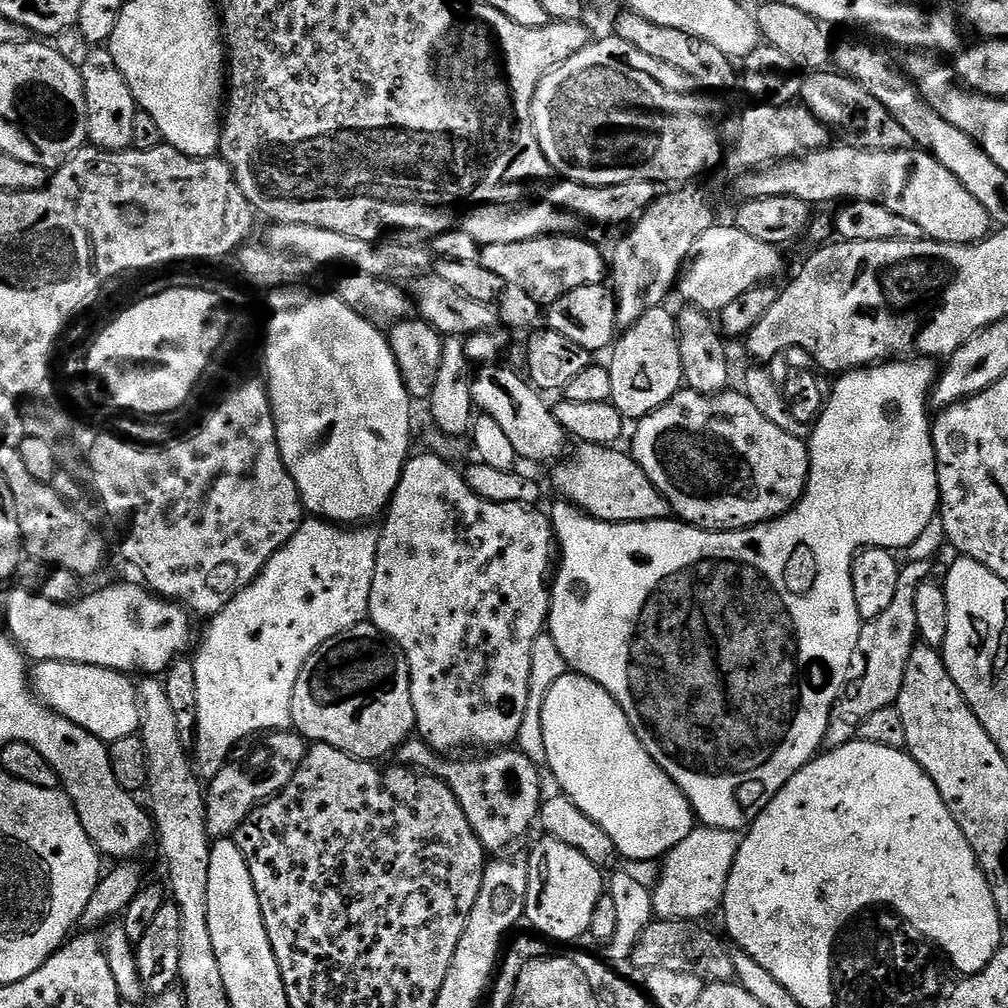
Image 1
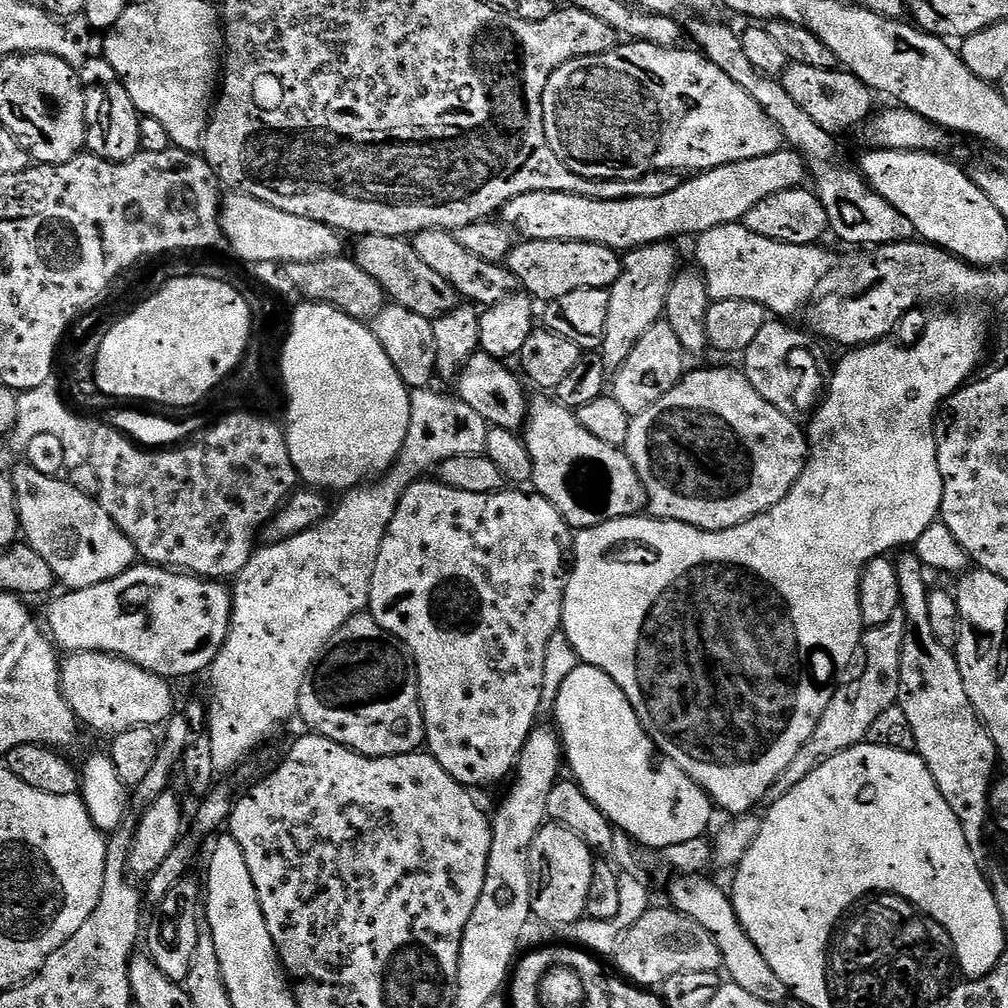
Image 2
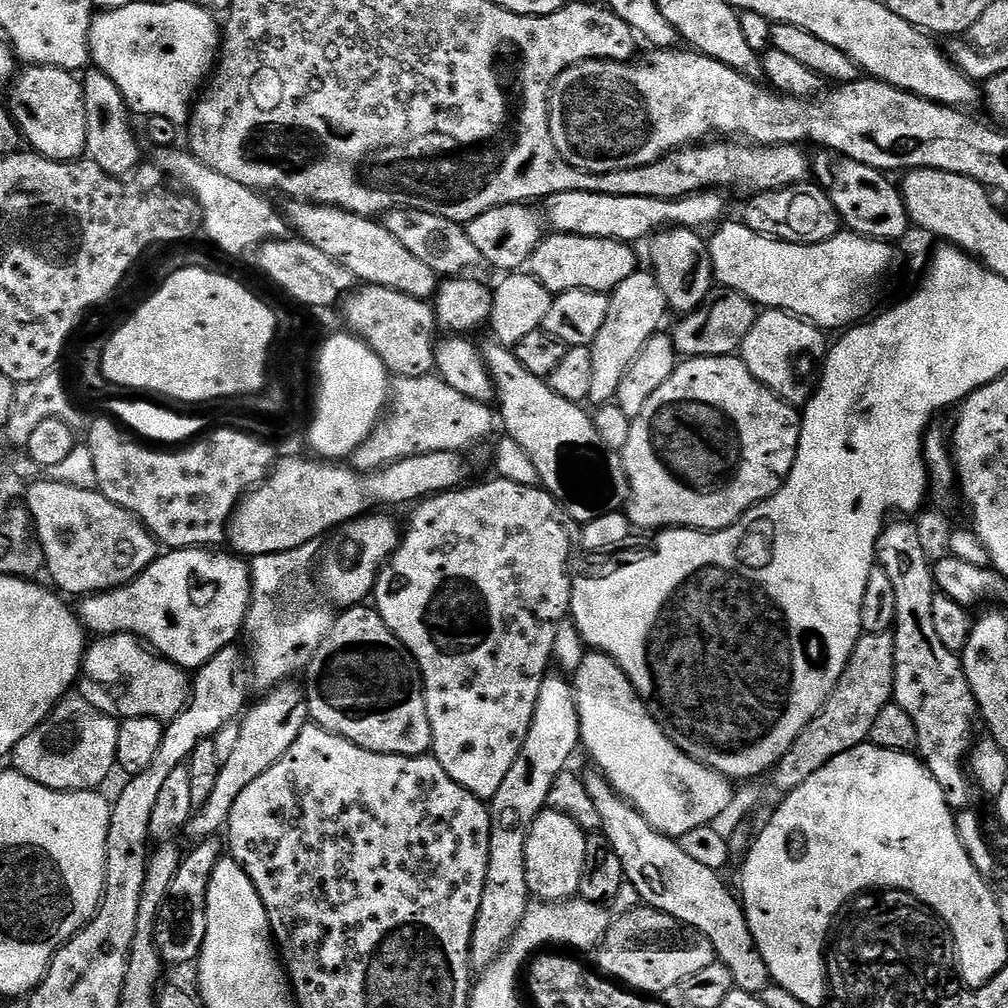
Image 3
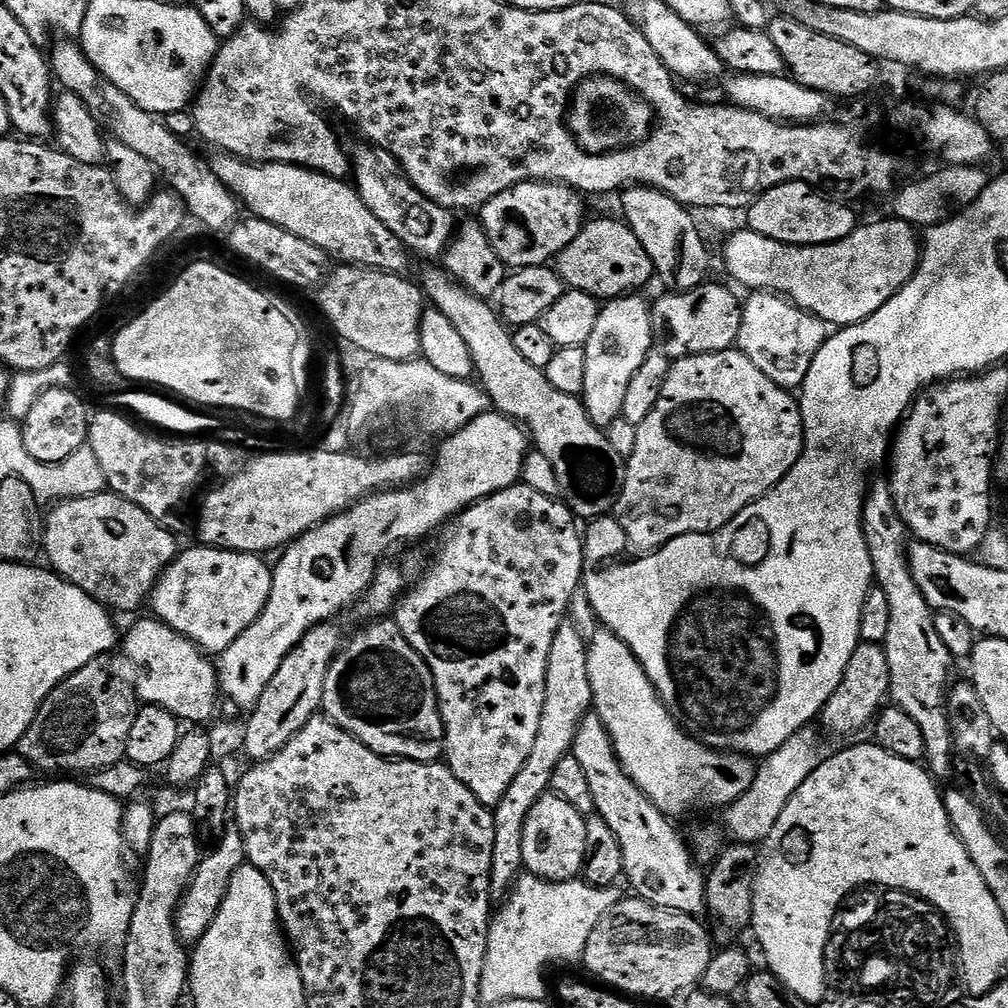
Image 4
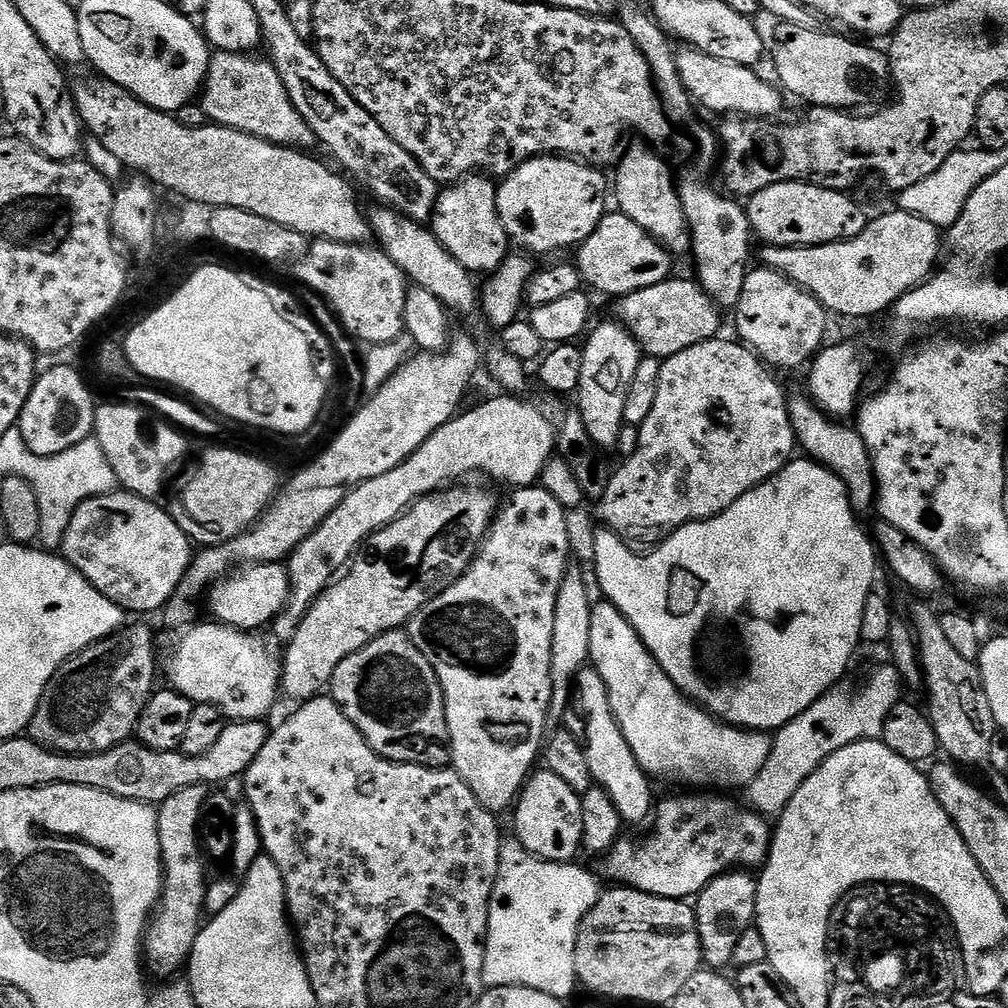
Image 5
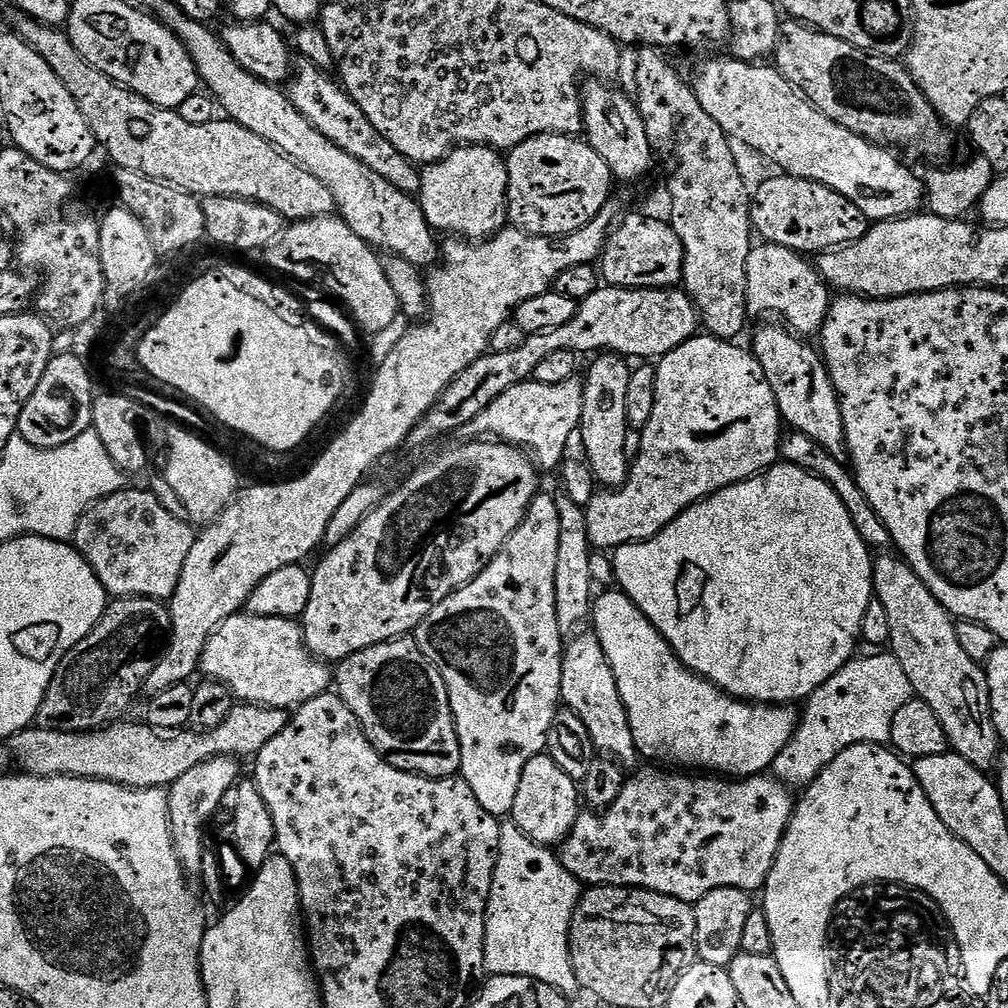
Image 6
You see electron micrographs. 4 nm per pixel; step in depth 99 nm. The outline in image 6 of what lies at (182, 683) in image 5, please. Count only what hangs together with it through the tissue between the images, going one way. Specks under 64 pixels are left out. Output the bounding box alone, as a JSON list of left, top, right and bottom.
[200,616,334,710]

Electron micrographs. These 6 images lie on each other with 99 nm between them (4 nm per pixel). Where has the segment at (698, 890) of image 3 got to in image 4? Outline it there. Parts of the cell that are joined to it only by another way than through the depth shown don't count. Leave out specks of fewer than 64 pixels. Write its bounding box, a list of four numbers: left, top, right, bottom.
[570,714,706,917]

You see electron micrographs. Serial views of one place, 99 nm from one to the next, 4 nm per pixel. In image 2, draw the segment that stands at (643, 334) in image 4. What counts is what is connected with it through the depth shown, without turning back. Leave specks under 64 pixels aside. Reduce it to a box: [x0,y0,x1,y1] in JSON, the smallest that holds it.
[598,243,676,370]

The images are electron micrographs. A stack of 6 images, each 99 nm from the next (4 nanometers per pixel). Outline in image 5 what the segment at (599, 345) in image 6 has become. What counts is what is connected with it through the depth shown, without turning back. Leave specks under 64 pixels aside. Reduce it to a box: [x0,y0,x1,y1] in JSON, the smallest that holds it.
[615,279,721,358]

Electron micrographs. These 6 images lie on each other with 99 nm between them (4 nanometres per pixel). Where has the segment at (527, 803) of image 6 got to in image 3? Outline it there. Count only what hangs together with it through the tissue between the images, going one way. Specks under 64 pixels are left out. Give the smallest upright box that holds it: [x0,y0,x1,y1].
[526,807,588,904]

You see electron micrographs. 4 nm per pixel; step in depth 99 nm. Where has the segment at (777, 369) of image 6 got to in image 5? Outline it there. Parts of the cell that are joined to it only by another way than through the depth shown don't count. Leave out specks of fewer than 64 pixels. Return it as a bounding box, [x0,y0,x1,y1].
[788,394,876,518]

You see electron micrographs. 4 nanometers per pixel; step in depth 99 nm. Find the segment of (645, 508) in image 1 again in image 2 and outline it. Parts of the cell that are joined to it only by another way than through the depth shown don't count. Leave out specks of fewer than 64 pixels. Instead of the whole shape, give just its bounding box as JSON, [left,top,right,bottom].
[522,394,648,530]

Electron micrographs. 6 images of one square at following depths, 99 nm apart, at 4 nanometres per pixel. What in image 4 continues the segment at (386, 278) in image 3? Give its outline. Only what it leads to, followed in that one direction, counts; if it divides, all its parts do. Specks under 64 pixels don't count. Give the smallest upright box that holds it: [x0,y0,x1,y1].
[210,154,410,273]

